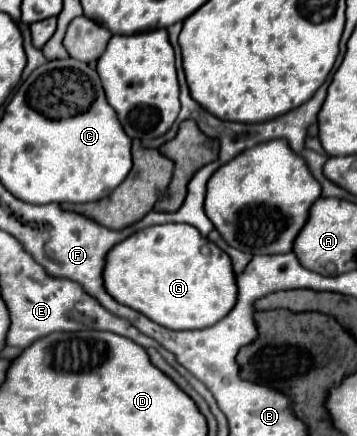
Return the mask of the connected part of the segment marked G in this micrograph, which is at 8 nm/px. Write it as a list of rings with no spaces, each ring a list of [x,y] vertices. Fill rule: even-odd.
[[[163,224],[149,226],[119,242],[107,254],[107,264],[103,270],[103,280],[107,292],[121,304],[145,314],[149,320],[169,328],[169,330],[203,330],[225,318],[225,314],[235,306],[237,284],[235,272],[231,268],[231,258],[227,252],[211,244],[193,226],[187,224]]]

